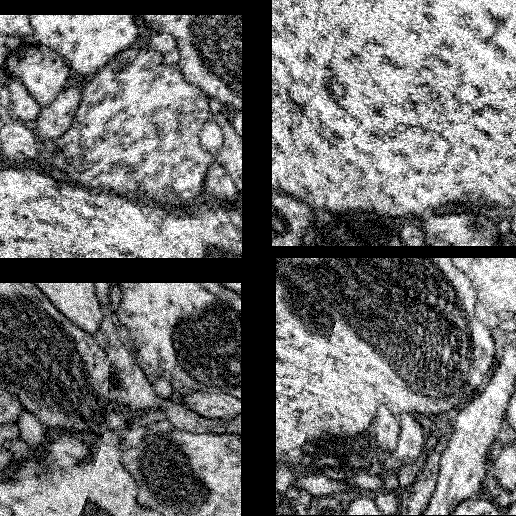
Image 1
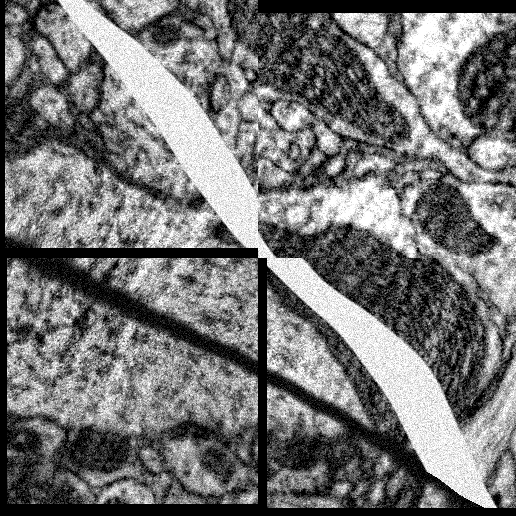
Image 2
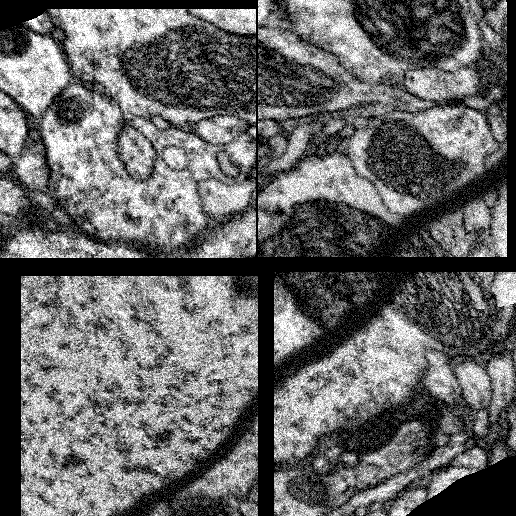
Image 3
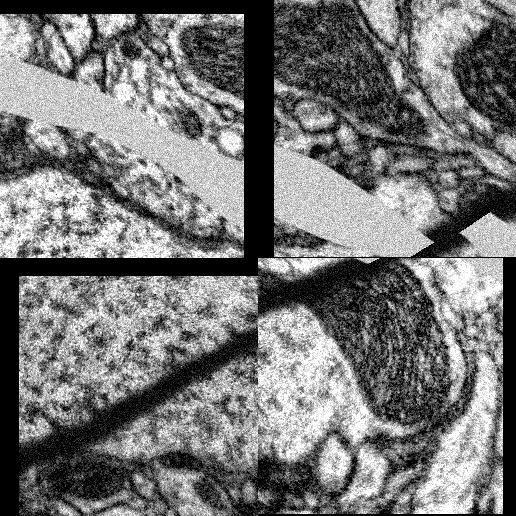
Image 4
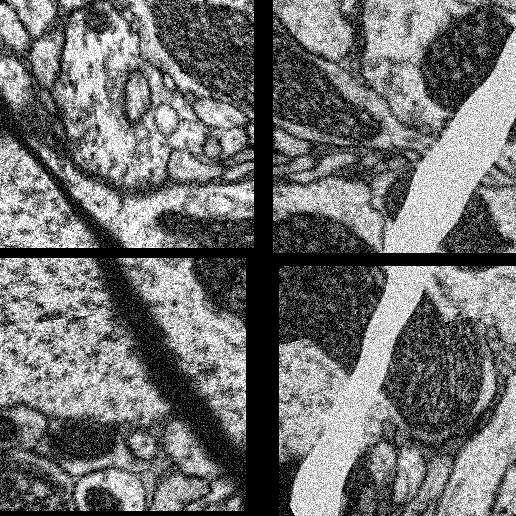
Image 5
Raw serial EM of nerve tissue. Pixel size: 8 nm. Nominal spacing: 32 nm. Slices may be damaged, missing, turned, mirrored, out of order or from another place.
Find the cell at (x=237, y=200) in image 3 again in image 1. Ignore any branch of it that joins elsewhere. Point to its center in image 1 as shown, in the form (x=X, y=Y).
(x=219, y=184)

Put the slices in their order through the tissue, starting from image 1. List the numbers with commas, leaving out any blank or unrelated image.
1, 4, 2, 5, 3

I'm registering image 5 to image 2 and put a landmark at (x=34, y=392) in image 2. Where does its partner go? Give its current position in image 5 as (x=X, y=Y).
(x=17, y=378)

